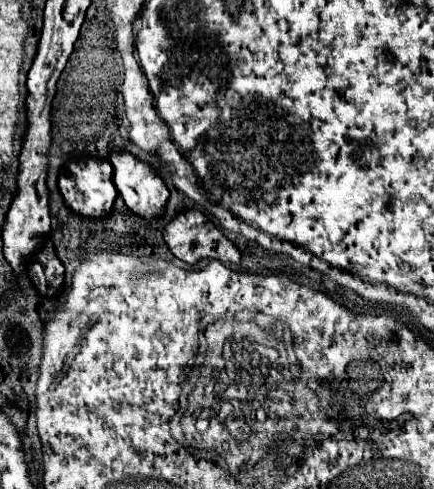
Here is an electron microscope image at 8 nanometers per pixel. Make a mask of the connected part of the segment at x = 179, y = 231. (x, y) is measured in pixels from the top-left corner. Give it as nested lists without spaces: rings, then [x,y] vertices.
[[[196,209],[180,213],[174,221],[170,221],[166,225],[166,229],[164,229],[164,241],[166,241],[168,249],[180,261],[184,261],[188,265],[194,265],[194,263],[198,263],[200,259],[206,259],[206,257],[214,257],[214,259],[218,259],[222,263],[240,263],[240,253],[238,253],[236,245],[230,239],[226,239],[222,235],[222,231],[208,221],[206,215],[202,215]]]

